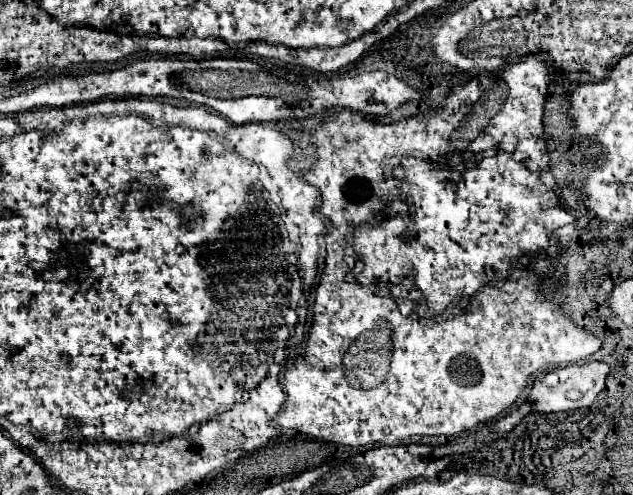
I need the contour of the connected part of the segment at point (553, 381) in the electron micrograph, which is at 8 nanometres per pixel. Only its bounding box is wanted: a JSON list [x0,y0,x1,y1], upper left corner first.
[527,361,611,413]

